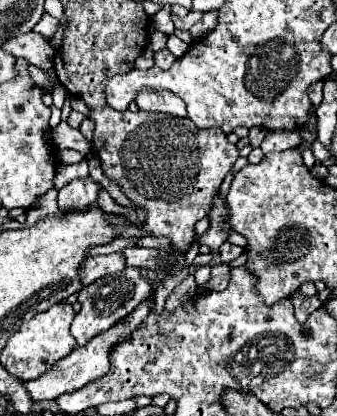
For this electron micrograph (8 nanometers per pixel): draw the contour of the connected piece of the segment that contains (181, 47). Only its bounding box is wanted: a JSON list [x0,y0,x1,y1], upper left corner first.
[166,34,189,58]

